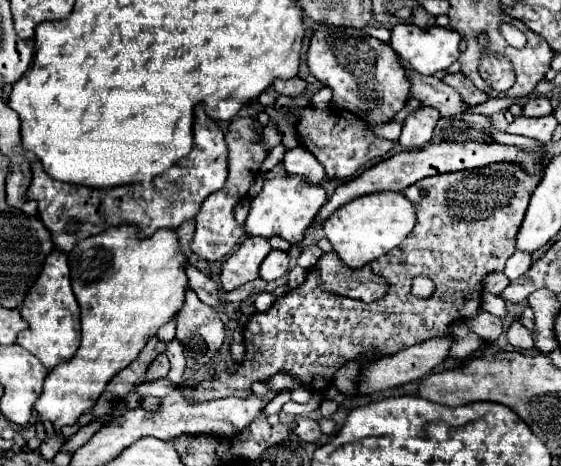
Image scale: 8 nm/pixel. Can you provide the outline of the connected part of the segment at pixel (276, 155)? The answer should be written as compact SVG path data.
M278 145L278 147L274 147L274 149L272 149L272 151L268 153L268 157L264 159L264 165L260 167L260 171L262 171L262 173L268 173L268 171L272 171L272 169L274 169L274 165L282 161L282 157L284 157L284 153L286 153L286 149L284 149L282 145Z

